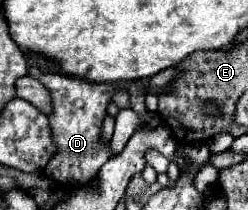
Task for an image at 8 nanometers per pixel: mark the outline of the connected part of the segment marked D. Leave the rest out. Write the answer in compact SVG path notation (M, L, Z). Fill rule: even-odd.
M29 66L27 72L31 78L37 78L51 96L51 140L55 144L55 154L51 156L49 164L45 166L45 174L55 178L57 182L87 182L91 176L99 172L99 168L111 158L111 142L105 144L101 136L103 116L107 112L107 104L115 92L111 84L91 84L87 80L79 80L77 76L67 76L59 72L45 72L39 66Z

